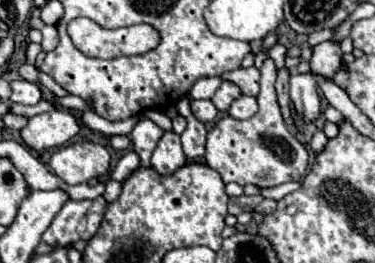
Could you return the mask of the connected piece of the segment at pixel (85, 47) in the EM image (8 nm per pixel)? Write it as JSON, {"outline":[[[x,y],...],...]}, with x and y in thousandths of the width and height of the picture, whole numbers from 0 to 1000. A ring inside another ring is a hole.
{"outline":[[[211,65],[179,95],[195,171],[232,217],[301,224],[328,209],[371,209],[419,179],[419,118],[397,95],[349,95],[317,110],[280,110],[264,87]]]}

